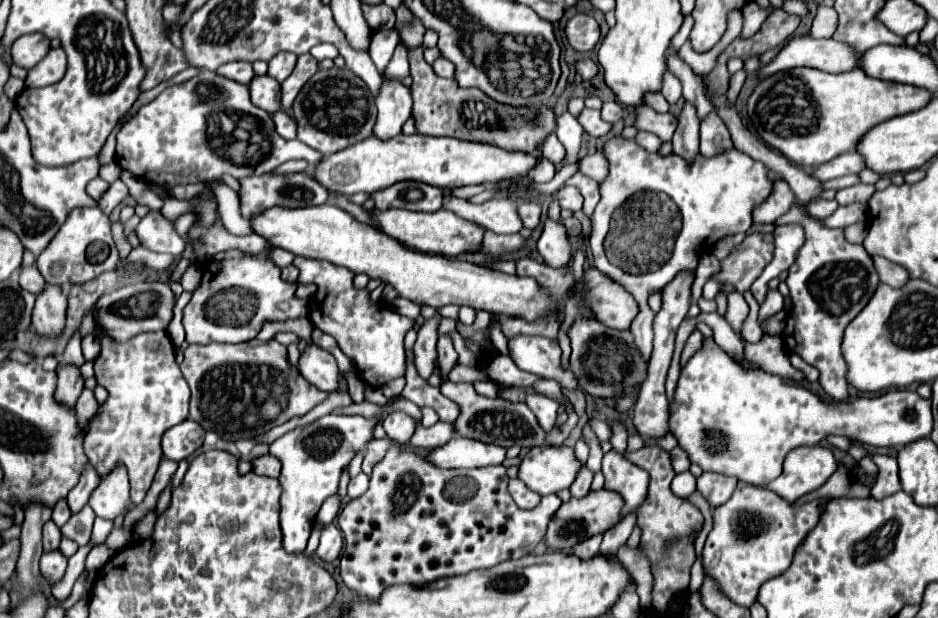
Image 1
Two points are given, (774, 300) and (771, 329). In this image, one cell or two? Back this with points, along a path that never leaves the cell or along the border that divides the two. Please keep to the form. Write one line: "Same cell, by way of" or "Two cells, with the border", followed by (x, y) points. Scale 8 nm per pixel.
Two cells, with the border (762, 325), (770, 317), (777, 315), (778, 313), (780, 313), (780, 311), (783, 311), (785, 309)

